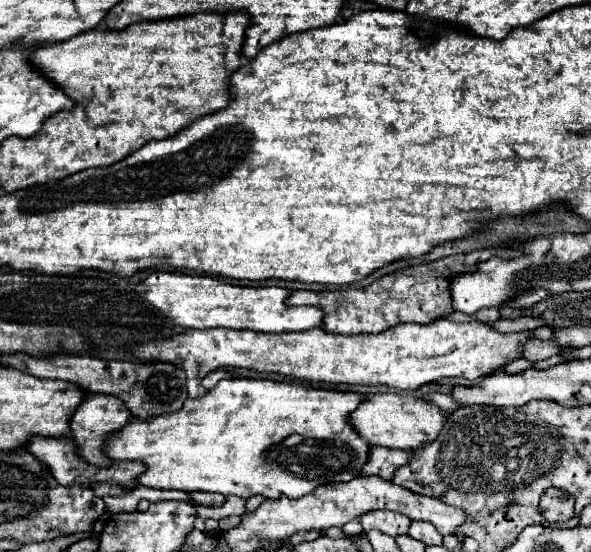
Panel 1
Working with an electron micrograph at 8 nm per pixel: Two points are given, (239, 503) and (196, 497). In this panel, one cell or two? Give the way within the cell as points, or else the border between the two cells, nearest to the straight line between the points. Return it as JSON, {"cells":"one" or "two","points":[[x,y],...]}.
{"cells":"two","points":[[197,508],[222,506],[226,502],[226,497]]}

